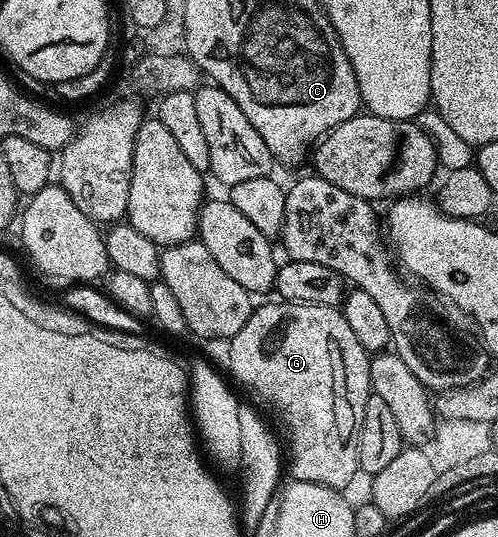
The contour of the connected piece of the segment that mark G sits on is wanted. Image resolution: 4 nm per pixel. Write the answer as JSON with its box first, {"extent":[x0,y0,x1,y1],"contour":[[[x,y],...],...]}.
{"extent":[227,303,371,491],"contour":[[[278,303],[279,305],[263,305],[252,308],[251,318],[245,323],[245,327],[241,327],[241,331],[237,331],[237,335],[233,335],[229,339],[231,350],[227,353],[227,361],[231,364],[231,373],[235,376],[234,384],[236,386],[244,385],[253,396],[259,401],[264,401],[267,405],[272,405],[279,412],[279,417],[283,420],[283,425],[287,428],[286,444],[291,444],[291,457],[289,453],[289,471],[291,467],[291,477],[297,481],[308,481],[309,483],[317,483],[324,485],[330,489],[340,491],[346,490],[346,485],[354,479],[355,473],[360,472],[359,456],[357,455],[357,443],[359,442],[359,432],[361,431],[361,423],[365,415],[365,403],[371,393],[370,380],[350,381],[347,376],[350,373],[362,374],[369,364],[369,354],[367,350],[361,347],[361,343],[357,343],[357,335],[353,335],[353,330],[349,328],[349,323],[345,323],[342,312],[333,305],[301,305],[298,303]]]}

